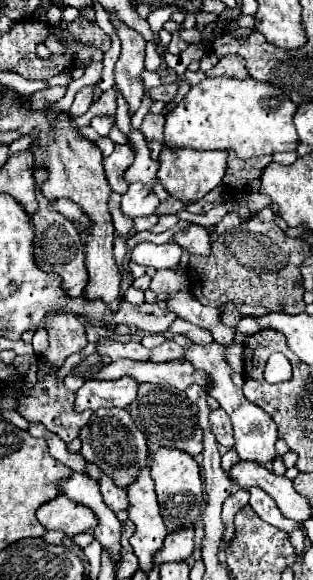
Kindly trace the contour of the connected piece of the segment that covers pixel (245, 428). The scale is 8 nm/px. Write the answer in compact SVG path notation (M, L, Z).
M208 344L208 346L192 346L190 352L186 352L186 360L206 372L206 376L210 376L210 388L206 388L208 396L216 398L220 402L220 408L230 416L232 420L232 428L234 428L234 448L238 452L240 460L254 461L259 464L265 464L273 461L276 456L275 444L278 440L276 434L276 424L270 418L270 414L266 414L262 408L258 408L256 404L248 402L242 394L242 384L244 384L244 376L232 372L232 368L228 366L228 362L224 360L224 350L220 344Z

